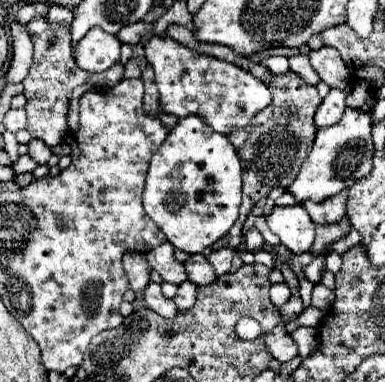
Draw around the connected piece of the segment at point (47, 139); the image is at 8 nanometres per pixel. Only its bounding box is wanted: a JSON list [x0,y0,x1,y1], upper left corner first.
[22,17,124,147]

